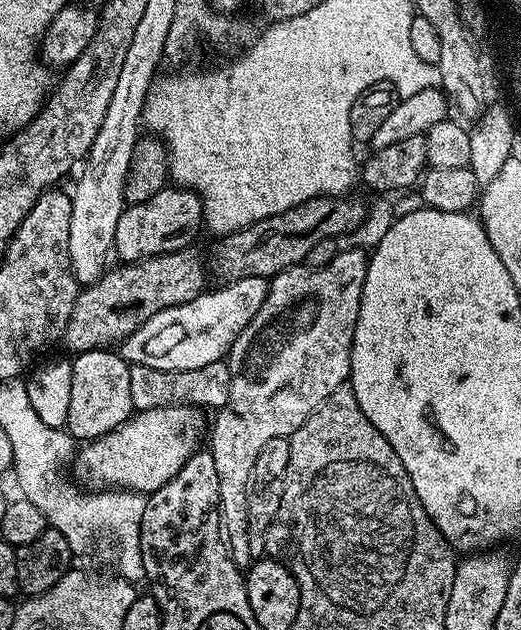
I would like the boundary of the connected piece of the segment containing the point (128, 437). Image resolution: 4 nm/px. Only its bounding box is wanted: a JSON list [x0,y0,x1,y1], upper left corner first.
[75,405,207,494]

